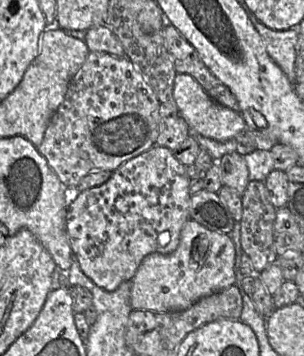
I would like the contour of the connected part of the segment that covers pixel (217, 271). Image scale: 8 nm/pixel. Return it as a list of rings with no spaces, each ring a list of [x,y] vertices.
[[[187,220],[180,241],[171,254],[150,253],[142,260],[132,278],[132,310],[181,312],[198,300],[235,285],[235,245],[230,234],[209,230],[194,220]]]

